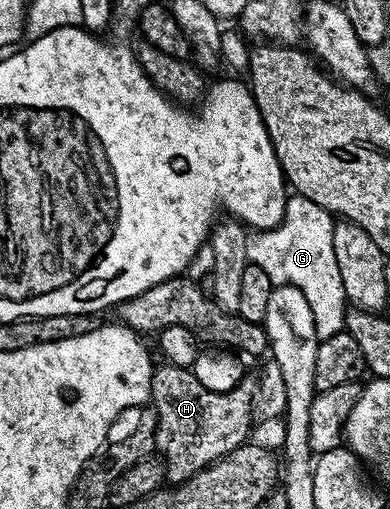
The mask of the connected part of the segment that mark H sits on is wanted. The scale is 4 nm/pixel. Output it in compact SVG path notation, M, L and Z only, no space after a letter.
M167 362L161 363L161 365L161 368L159 365L152 374L152 398L150 401L151 407L157 410L156 447L164 461L164 471L167 479L172 484L181 484L183 480L189 480L194 474L198 474L203 468L219 460L221 456L230 454L235 448L239 448L241 444L249 439L249 433L252 431L254 425L254 409L258 399L258 392L255 387L247 388L248 384L243 382L229 392L215 393L214 390L208 390L198 382L198 378L195 377L192 368L179 368Z

